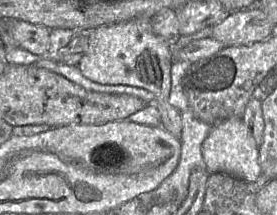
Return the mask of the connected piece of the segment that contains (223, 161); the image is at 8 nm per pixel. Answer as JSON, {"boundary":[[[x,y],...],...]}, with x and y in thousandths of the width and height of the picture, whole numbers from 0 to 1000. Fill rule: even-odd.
{"boundary":[[[823,549],[765,586],[729,670],[729,730],[758,805],[812,805],[892,851],[913,851],[942,809],[931,679],[874,549]]]}

